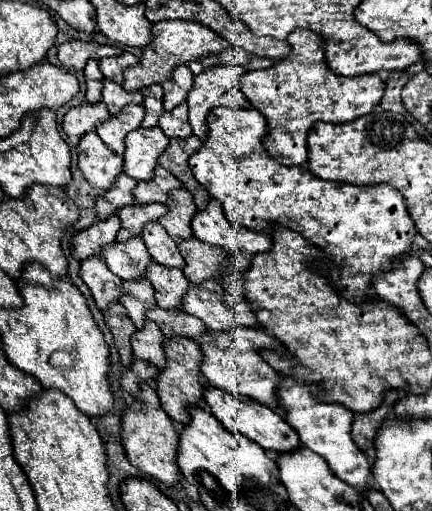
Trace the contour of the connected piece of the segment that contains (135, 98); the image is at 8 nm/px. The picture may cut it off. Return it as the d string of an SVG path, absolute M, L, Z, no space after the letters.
M105 80L103 102L107 104L111 116L115 116L127 104L143 104L143 94L141 92L127 92L127 90L123 90L123 86L119 86L111 80Z

